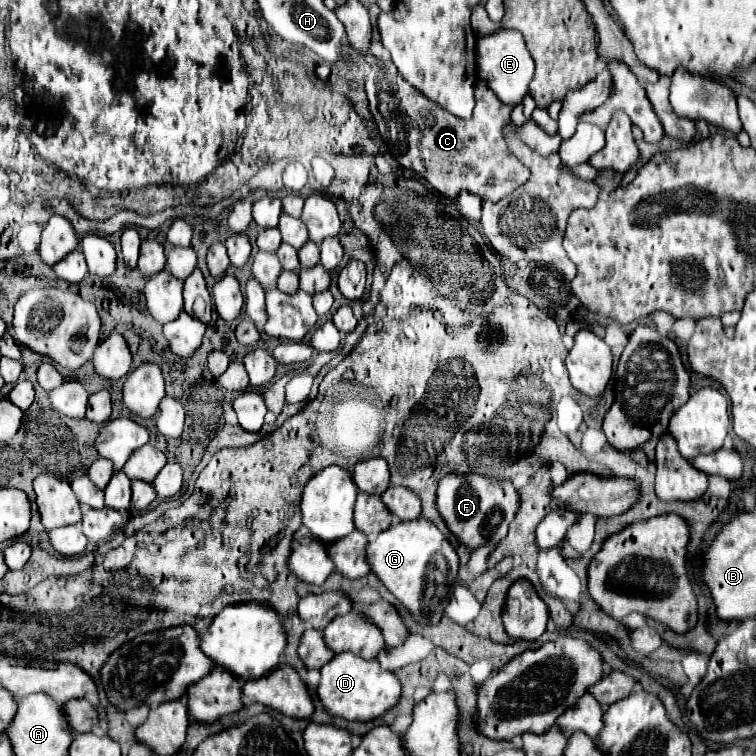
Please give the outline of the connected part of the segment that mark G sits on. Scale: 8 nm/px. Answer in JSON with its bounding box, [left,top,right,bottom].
[366,517,458,623]

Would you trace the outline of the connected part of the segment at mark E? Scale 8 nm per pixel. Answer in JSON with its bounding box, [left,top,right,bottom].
[476,29,534,105]

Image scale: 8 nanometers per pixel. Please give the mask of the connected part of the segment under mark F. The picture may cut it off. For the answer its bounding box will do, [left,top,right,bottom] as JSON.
[436,473,518,549]

